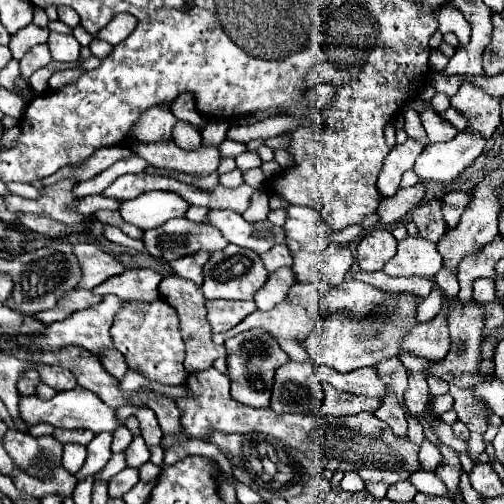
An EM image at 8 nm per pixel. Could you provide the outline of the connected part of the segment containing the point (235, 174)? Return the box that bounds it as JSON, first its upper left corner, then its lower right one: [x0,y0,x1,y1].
[219,169,243,187]

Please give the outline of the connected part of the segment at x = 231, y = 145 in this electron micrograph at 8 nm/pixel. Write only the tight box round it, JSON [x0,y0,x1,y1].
[219,141,245,159]

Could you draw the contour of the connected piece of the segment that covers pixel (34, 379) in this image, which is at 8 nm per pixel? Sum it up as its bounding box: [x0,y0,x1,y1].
[17,371,41,395]

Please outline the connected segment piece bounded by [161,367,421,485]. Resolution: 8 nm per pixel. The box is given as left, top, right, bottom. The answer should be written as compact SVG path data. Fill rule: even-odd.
M205 369L205 371L195 371L195 373L189 373L183 387L189 391L187 397L175 397L173 401L177 403L179 411L181 411L181 433L171 433L171 435L165 435L161 439L161 447L167 449L167 447L173 447L177 445L179 441L183 439L201 439L205 441L211 431L221 431L221 433L265 433L265 435L271 435L271 437L277 437L277 439L283 439L283 443L291 445L291 447L297 447L301 451L305 451L311 459L319 461L323 459L323 469L331 469L331 471L353 471L357 473L363 481L383 481L387 485L393 485L397 481L405 481L413 471L419 471L419 459L417 459L417 453L419 453L419 447L415 443L411 443L409 439L399 439L391 433L389 425L387 423L381 423L375 415L371 413L357 413L357 415L351 415L351 417L323 417L323 415L279 415L275 413L271 407L267 409L253 409L253 407L245 407L237 401L231 399L229 395L229 379L227 375L219 373L217 369Z

